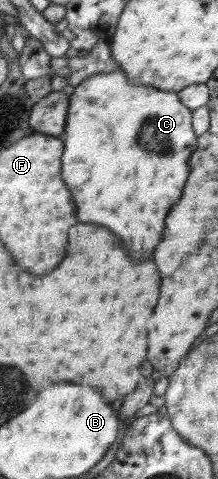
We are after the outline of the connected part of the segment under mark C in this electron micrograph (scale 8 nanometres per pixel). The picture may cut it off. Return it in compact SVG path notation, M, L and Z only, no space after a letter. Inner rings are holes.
M121 70L88 76L74 87L73 93L70 95L67 126L62 135L65 144L69 144L69 148L65 148L65 152L63 152L63 170L61 170L63 182L69 188L69 192L73 196L77 196L77 204L81 204L81 212L77 212L77 216L81 216L81 222L103 224L103 226L111 228L113 232L117 232L117 236L121 236L121 240L125 240L125 248L129 248L129 254L135 260L147 258L153 254L153 248L159 244L161 236L163 236L165 218L167 218L169 210L180 203L183 187L190 173L189 157L197 148L198 136L192 128L192 115L192 109L180 100L177 93L164 91L153 86L133 84L128 80L125 72Z

